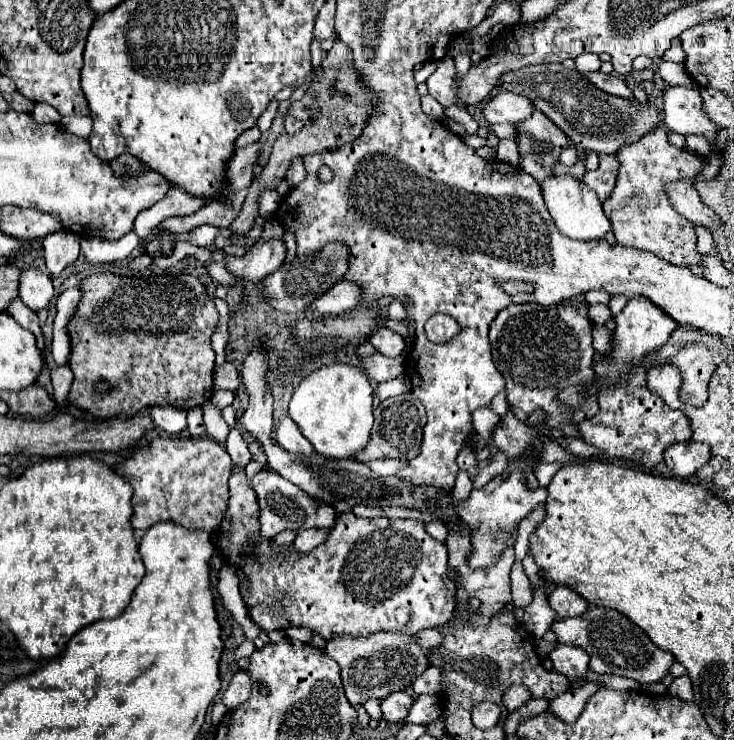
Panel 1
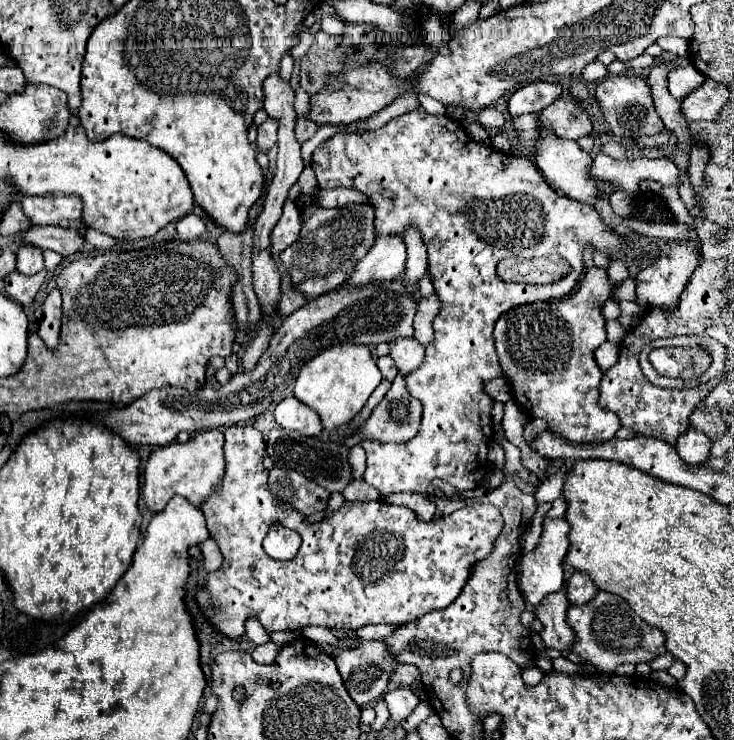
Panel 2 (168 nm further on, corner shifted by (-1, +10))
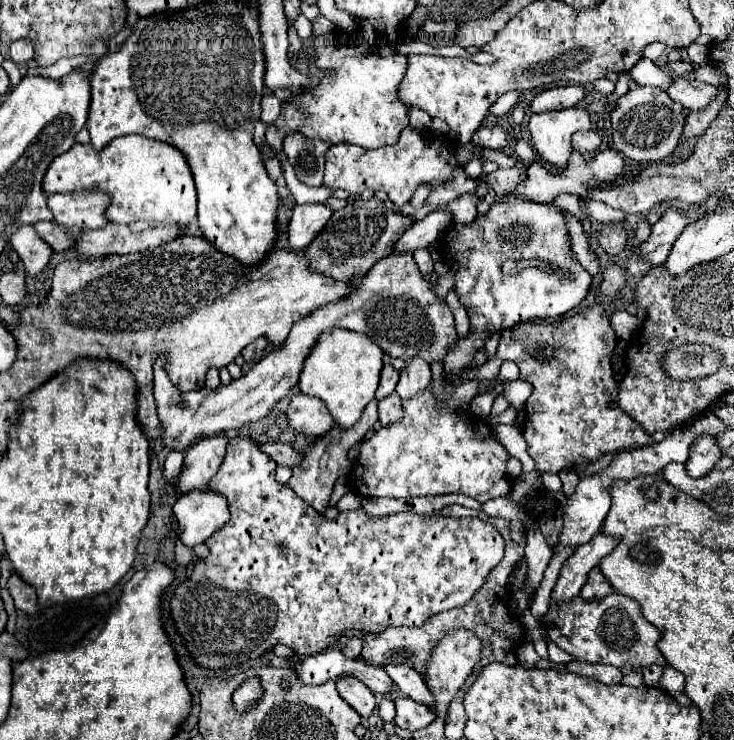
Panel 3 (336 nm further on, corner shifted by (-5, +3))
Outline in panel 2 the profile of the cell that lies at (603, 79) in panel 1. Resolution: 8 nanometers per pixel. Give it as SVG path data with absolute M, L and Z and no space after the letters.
M609 74L601 82L597 82L595 96L599 100L601 112L603 112L605 120L609 122L613 134L619 136L619 138L625 138L627 142L633 142L639 136L659 134L665 128L661 118L655 112L649 86L647 86L647 82L643 78L623 76L623 74Z

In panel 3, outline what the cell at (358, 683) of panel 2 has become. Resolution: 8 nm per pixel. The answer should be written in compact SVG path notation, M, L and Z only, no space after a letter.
M337 679L337 691L361 717L369 717L377 705L373 691L363 687L359 679Z

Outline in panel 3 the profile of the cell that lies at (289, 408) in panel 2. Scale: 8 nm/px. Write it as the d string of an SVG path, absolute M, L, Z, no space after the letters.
M301 391L293 395L285 413L291 419L293 429L307 437L321 437L335 425L325 403Z

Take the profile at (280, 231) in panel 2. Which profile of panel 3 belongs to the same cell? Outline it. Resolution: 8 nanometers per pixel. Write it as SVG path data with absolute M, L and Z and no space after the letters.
M305 203L295 205L293 215L289 221L289 245L293 249L305 249L317 233L327 225L331 219L333 209L323 203Z

